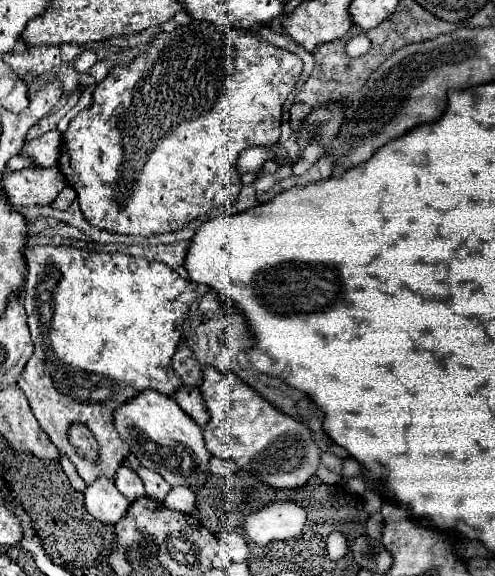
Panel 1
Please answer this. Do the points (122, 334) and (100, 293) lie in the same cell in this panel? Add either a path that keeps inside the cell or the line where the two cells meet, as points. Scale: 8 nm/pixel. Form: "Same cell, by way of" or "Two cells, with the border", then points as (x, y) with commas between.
Same cell, by way of (112, 336), (118, 320)

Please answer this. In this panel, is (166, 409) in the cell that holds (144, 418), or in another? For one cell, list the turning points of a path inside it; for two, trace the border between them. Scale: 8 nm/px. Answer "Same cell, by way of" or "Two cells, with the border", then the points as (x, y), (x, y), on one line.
Same cell, by way of (154, 417)

